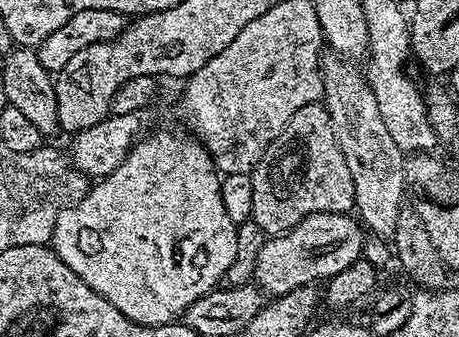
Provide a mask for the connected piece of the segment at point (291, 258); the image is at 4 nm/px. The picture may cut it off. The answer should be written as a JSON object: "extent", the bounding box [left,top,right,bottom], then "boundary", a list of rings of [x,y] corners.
{"extent":[253,212,366,298],"boundary":[[[344,212],[311,214],[291,230],[266,239],[255,262],[253,280],[261,292],[273,298],[299,290],[299,286],[327,282],[339,274],[339,270],[347,270],[351,262],[362,259],[366,237],[366,229],[352,215]]]}

